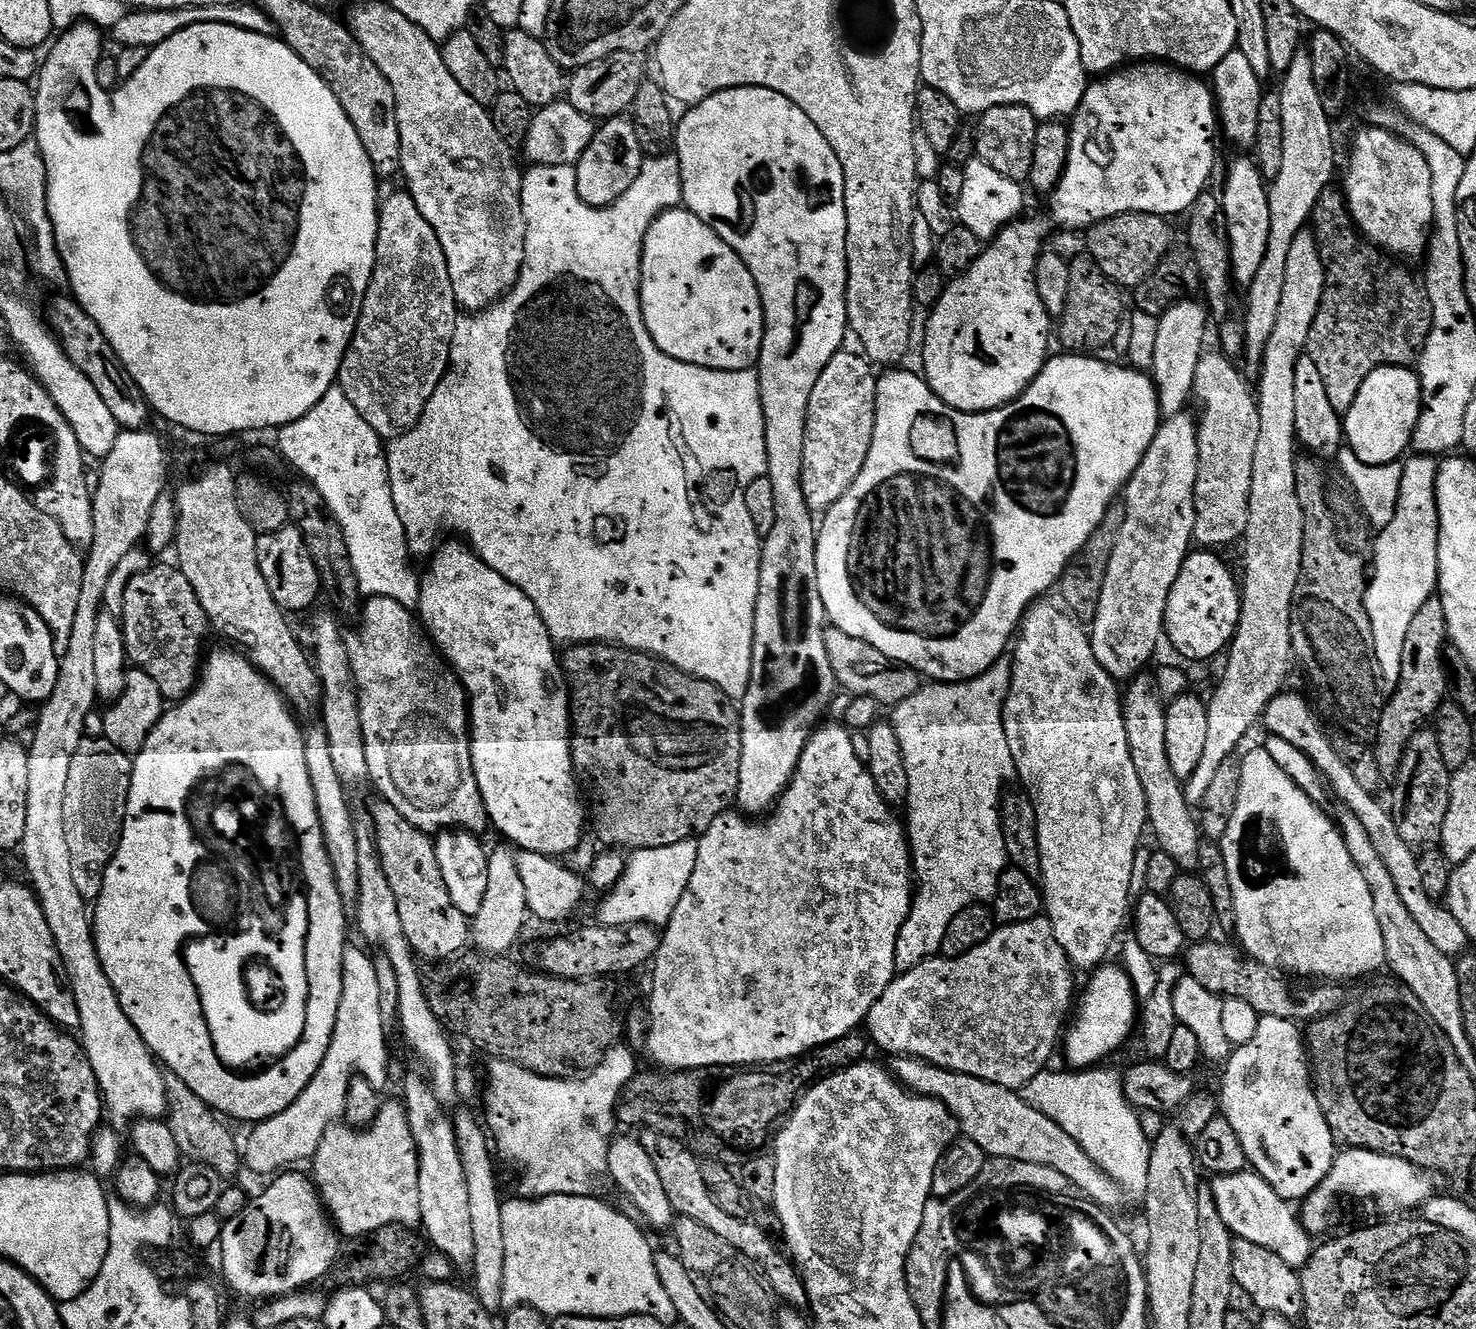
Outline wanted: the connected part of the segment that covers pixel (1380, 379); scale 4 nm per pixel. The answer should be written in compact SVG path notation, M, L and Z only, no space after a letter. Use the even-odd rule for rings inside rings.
M1411 367L1374 370L1374 374L1362 382L1362 390L1358 390L1354 406L1343 413L1346 446L1356 455L1358 462L1371 468L1387 468L1409 451L1407 448L1411 446L1412 435L1422 421L1423 410L1420 377Z

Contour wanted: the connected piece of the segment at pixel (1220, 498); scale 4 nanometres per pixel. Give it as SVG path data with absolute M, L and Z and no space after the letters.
M1209 351L1200 357L1198 362L1198 374L1194 374L1194 386L1192 394L1195 403L1200 403L1200 416L1198 412L1198 423L1196 426L1196 437L1198 438L1198 482L1194 486L1194 506L1196 507L1196 521L1194 522L1194 540L1197 545L1208 550L1220 550L1223 544L1232 544L1243 541L1246 522L1248 521L1248 507L1250 506L1250 478L1254 474L1254 449L1258 446L1258 406L1254 395L1254 388L1244 381L1244 376L1235 368L1233 361L1219 351Z

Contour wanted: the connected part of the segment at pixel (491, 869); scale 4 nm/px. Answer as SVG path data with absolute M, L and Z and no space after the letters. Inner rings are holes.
M508 846L491 849L488 858L488 878L486 898L482 902L482 910L470 924L470 936L484 952L492 952L493 957L500 958L516 944L516 939L524 932L524 923L530 920L528 903L526 902L526 886L522 886L522 874L518 874L516 857Z

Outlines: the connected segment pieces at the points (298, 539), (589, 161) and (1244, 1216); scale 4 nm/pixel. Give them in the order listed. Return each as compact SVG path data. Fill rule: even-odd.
M285 526L276 532L257 535L258 570L262 578L266 578L266 586L270 586L270 594L274 602L283 608L285 613L304 612L316 599L321 599L322 589L318 570L314 566L314 558L310 558L310 550L306 550L306 542L300 531Z
M613 118L603 121L596 129L596 137L574 166L576 169L576 189L592 208L608 208L630 190L632 179L638 171L638 159L641 155L640 143L636 137L636 128L631 119Z
M1251 1170L1216 1176L1213 1181L1210 1187L1218 1214L1233 1237L1274 1251L1291 1268L1299 1270L1304 1267L1312 1256L1314 1242L1311 1242L1311 1233L1305 1230L1297 1213L1295 1216L1289 1201L1281 1198L1268 1182Z

